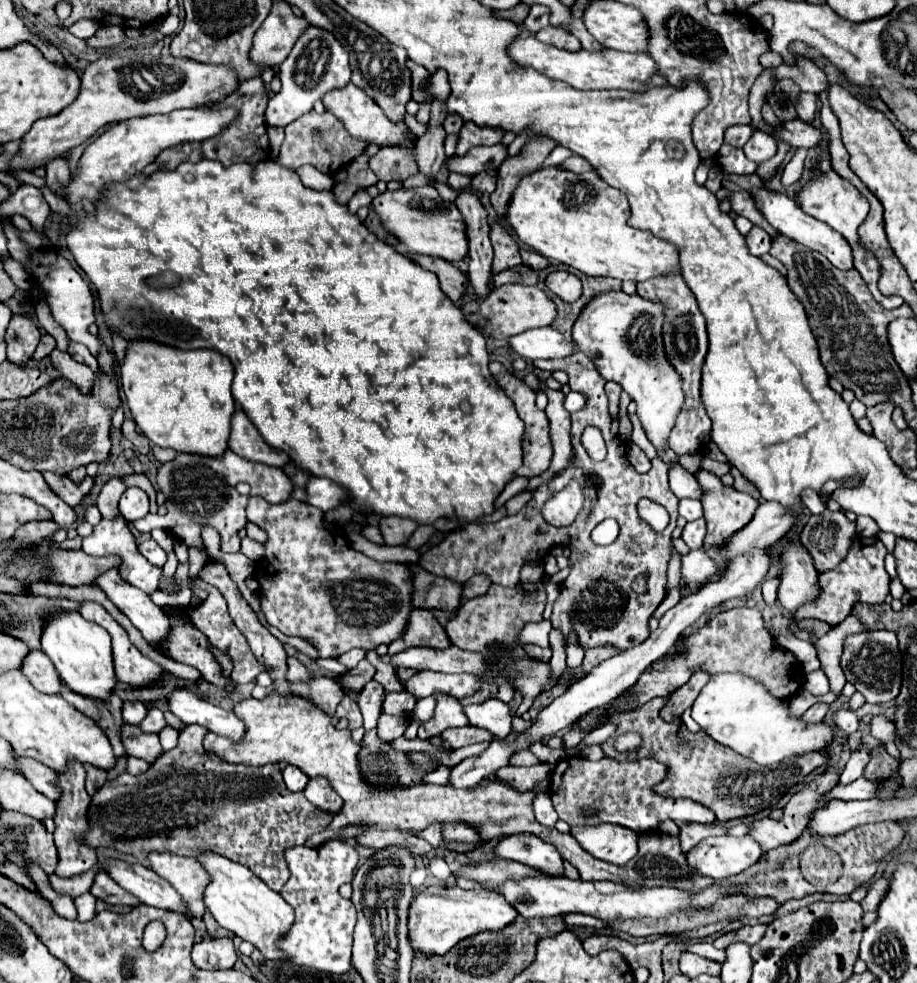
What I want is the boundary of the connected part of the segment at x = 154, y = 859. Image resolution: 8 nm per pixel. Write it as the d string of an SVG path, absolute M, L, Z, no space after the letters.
M152 852L148 860L152 864L152 870L168 880L186 900L186 904L190 904L190 912L202 918L206 912L204 890L210 884L210 876L206 868L198 862L198 858L176 856L170 852Z

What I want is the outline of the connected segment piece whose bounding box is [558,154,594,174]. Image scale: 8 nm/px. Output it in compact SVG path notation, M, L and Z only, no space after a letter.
M572 154L570 158L566 158L564 162L558 164L560 170L570 170L570 172L576 172L576 174L582 174L582 172L588 172L588 170L594 170L590 168L590 164L586 164L586 160L582 160L580 156Z

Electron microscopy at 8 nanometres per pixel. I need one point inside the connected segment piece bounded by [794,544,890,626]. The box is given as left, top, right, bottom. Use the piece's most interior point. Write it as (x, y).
(861, 579)

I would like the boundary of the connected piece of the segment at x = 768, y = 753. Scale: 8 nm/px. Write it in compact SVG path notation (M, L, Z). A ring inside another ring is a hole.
M738 672L710 676L692 706L692 718L710 738L762 766L772 766L806 752L822 752L834 740L832 724L806 724L800 716L790 716L790 706L784 700L774 698L762 682Z

